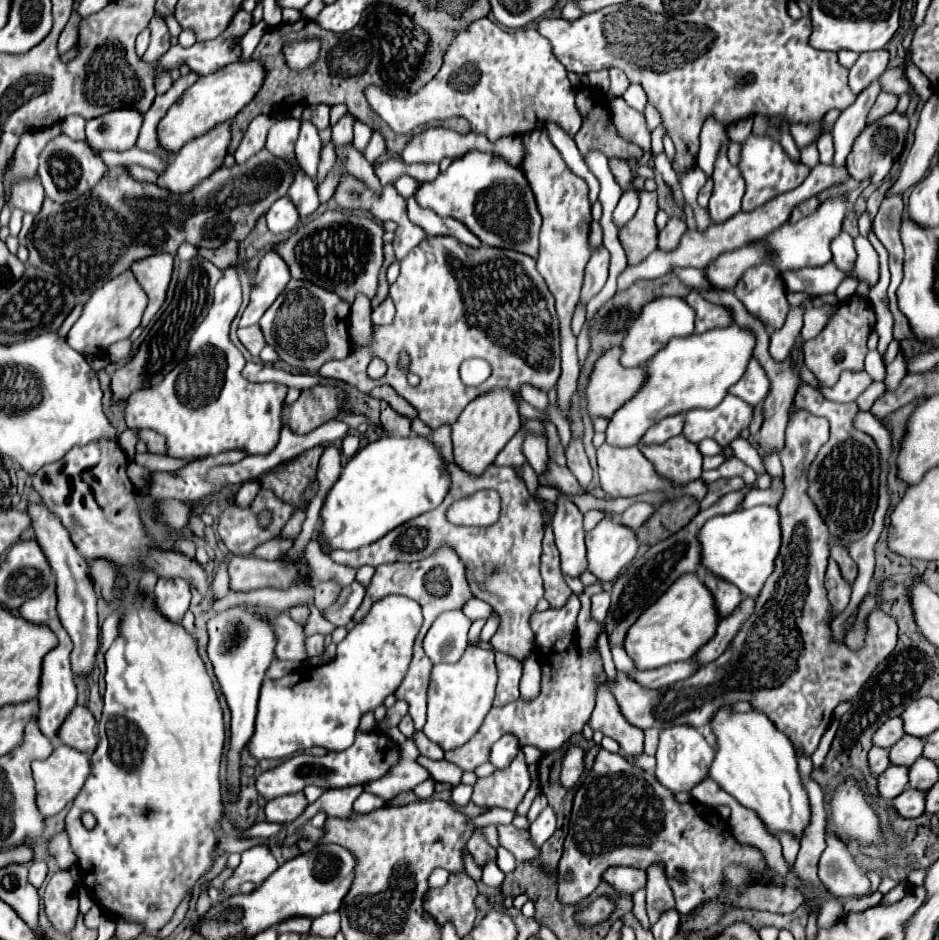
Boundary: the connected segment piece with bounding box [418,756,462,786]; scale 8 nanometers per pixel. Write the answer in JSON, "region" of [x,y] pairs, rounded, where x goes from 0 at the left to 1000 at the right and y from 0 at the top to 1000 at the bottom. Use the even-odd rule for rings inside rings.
{"region":[[[447,804],[447,806],[445,806],[445,813],[449,813],[464,832],[477,832],[479,836],[490,834],[492,817],[486,815],[486,813],[481,813],[481,811],[477,811],[477,809],[466,809],[466,811],[462,811],[462,809],[454,806],[454,804]]]}

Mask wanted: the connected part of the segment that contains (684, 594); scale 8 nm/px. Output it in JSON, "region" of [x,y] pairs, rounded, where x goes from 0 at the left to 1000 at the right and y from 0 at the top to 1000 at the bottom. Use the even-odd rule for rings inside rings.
{"region":[[[731,611],[724,613],[694,645],[690,645],[679,657],[677,662],[667,670],[665,677],[665,691],[667,696],[673,700],[675,709],[679,713],[696,713],[716,704],[726,704],[726,702],[735,702],[739,698],[739,694],[750,687],[756,677],[760,677],[763,668],[765,668],[765,651],[760,651],[760,638],[756,638],[756,630],[752,630],[752,623],[743,617],[741,611]]]}

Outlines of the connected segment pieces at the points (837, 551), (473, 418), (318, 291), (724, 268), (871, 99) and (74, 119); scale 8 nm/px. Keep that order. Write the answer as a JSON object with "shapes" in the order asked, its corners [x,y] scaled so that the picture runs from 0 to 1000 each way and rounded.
{"shapes":[[[[886,581],[884,583],[884,591],[890,596],[890,600],[895,602],[895,609],[897,609],[897,613],[899,613],[899,617],[903,619],[903,621],[909,621],[909,617],[912,617],[912,613],[914,613],[914,602],[912,602],[912,598],[903,591],[903,587],[897,583],[897,581]]],[[[543,415],[518,417],[509,426],[503,426],[481,451],[481,477],[486,496],[498,502],[501,506],[511,506],[526,491],[526,487],[541,472],[541,468],[552,460],[554,451],[556,449],[552,432]]],[[[309,298],[292,323],[277,340],[277,349],[283,364],[290,366],[296,379],[311,391],[337,396],[345,385],[354,381],[368,381],[373,377],[371,362],[371,332],[373,323],[358,311],[345,309],[328,298]]],[[[812,257],[799,260],[794,264],[786,264],[780,268],[767,270],[752,283],[752,298],[765,309],[780,309],[786,294],[801,285],[803,281],[816,279],[816,268],[812,268]]],[[[933,83],[922,96],[918,96],[912,102],[912,109],[905,111],[892,126],[892,130],[886,136],[886,145],[888,145],[888,174],[890,177],[899,177],[899,170],[909,153],[909,147],[914,145],[914,140],[918,140],[918,136],[922,134],[922,123],[927,119],[927,115],[931,113],[935,100],[939,98],[937,85]]],[[[72,123],[68,130],[64,130],[64,136],[70,145],[75,145],[79,149],[92,149],[89,132],[92,132],[92,128],[87,123]]]]}

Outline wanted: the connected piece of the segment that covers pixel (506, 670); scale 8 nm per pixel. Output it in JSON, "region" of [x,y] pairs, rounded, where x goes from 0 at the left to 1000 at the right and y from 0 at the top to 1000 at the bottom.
{"region":[[[528,696],[528,711],[530,711],[530,730],[526,749],[541,749],[552,745],[552,726],[556,719],[556,706],[541,696]]]}

